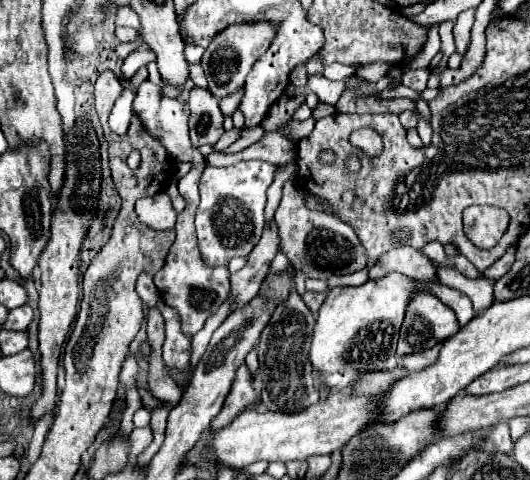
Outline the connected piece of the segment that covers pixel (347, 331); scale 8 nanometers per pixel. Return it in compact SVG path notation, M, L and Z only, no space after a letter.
M390 272L380 280L368 280L356 288L332 288L320 308L310 348L310 360L314 364L314 374L318 374L318 384L342 390L350 386L360 372L394 368L398 364L394 344L398 342L406 308L418 292L430 292L452 308L460 320L460 326L466 326L474 318L472 304L462 292L438 282L414 280L398 272Z

